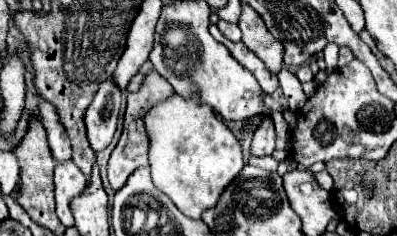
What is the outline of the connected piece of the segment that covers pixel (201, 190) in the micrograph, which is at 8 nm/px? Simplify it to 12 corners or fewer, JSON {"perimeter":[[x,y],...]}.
{"perimeter":[[198,98],[146,118],[154,184],[200,220],[244,168]]}

